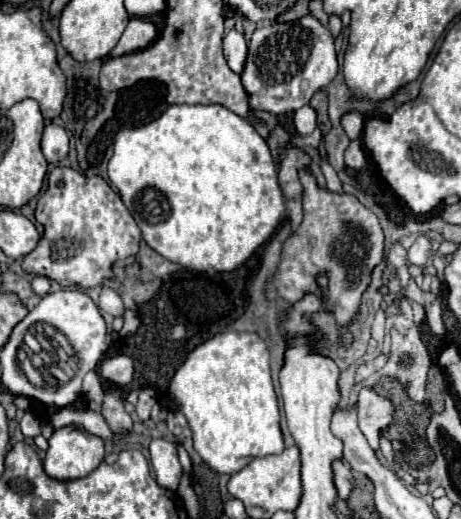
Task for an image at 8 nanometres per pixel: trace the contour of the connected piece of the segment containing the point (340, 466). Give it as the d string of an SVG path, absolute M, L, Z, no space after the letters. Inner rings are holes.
M343 460L333 462L333 482L335 482L337 494L343 500L347 500L349 492L353 490L353 476L351 476L351 468Z

